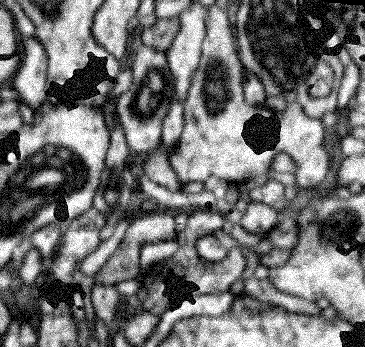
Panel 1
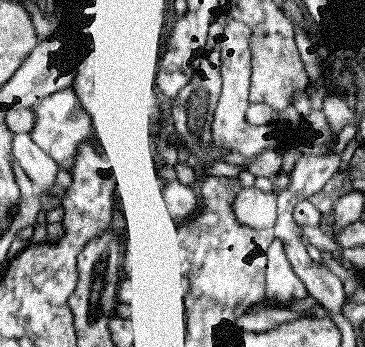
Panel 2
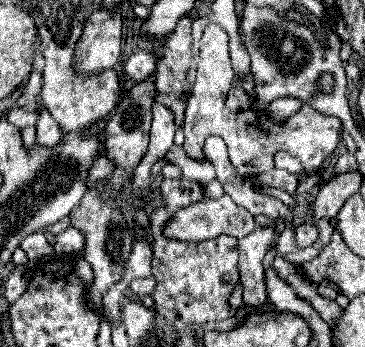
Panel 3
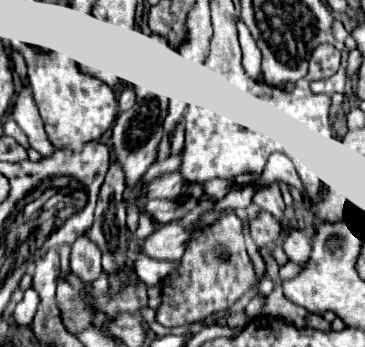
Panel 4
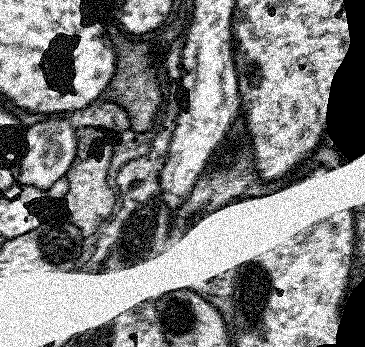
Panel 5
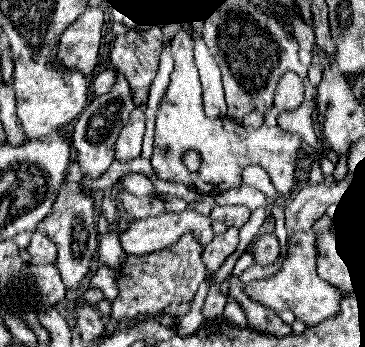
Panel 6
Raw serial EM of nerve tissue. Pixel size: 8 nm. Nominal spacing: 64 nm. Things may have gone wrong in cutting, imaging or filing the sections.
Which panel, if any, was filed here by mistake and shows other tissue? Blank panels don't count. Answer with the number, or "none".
5

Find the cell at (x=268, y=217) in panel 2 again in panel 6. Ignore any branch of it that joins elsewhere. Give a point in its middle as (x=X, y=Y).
(x=145, y=236)

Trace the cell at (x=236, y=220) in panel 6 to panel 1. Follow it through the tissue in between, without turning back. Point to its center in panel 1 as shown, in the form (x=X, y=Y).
(x=273, y=193)

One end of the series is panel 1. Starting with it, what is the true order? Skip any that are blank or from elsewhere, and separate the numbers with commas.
1, 4, 6, 3, 2

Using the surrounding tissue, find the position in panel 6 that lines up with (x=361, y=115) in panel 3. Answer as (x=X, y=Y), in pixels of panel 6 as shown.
(x=324, y=129)

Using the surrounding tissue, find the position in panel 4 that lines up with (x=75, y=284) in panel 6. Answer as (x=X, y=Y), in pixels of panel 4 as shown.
(x=120, y=296)

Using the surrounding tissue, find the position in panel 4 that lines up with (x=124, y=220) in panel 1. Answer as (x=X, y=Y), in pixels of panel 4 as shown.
(x=124, y=244)

